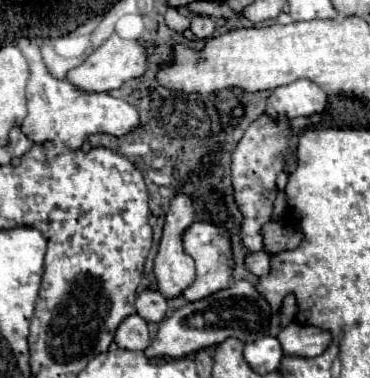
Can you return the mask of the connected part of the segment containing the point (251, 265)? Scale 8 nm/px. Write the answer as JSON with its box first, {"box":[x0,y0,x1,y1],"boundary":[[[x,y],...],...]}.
{"box":[243,251,269,277],"boundary":[[[259,251],[259,253],[249,253],[243,263],[245,263],[245,269],[251,271],[253,275],[257,275],[257,277],[269,273],[269,255],[263,253],[263,251]]]}

